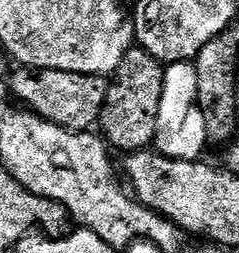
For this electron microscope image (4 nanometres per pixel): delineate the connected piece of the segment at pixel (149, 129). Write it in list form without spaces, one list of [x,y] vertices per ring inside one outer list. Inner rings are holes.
[[[134,47],[126,51],[122,63],[116,69],[114,80],[109,84],[106,103],[98,122],[99,132],[113,150],[121,149],[121,154],[127,155],[149,148],[155,142],[158,107],[162,107],[164,70],[165,66],[142,48]]]

